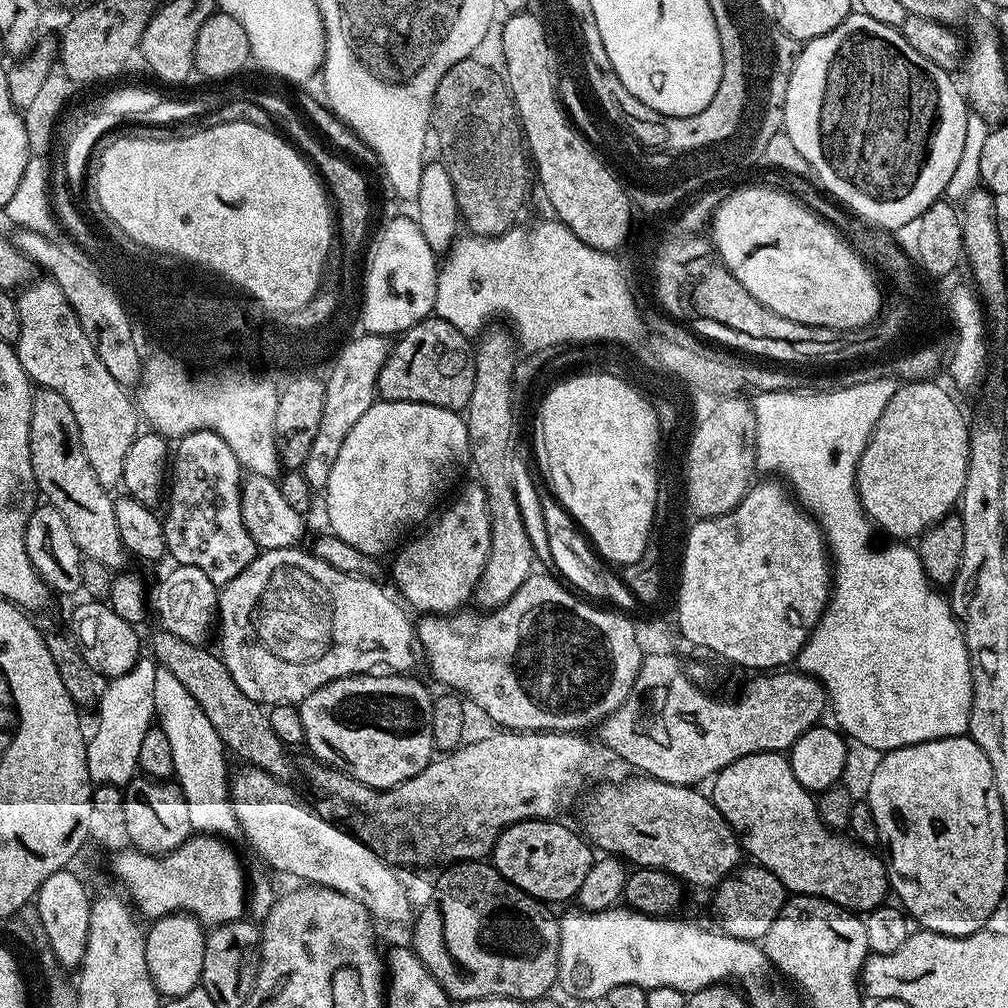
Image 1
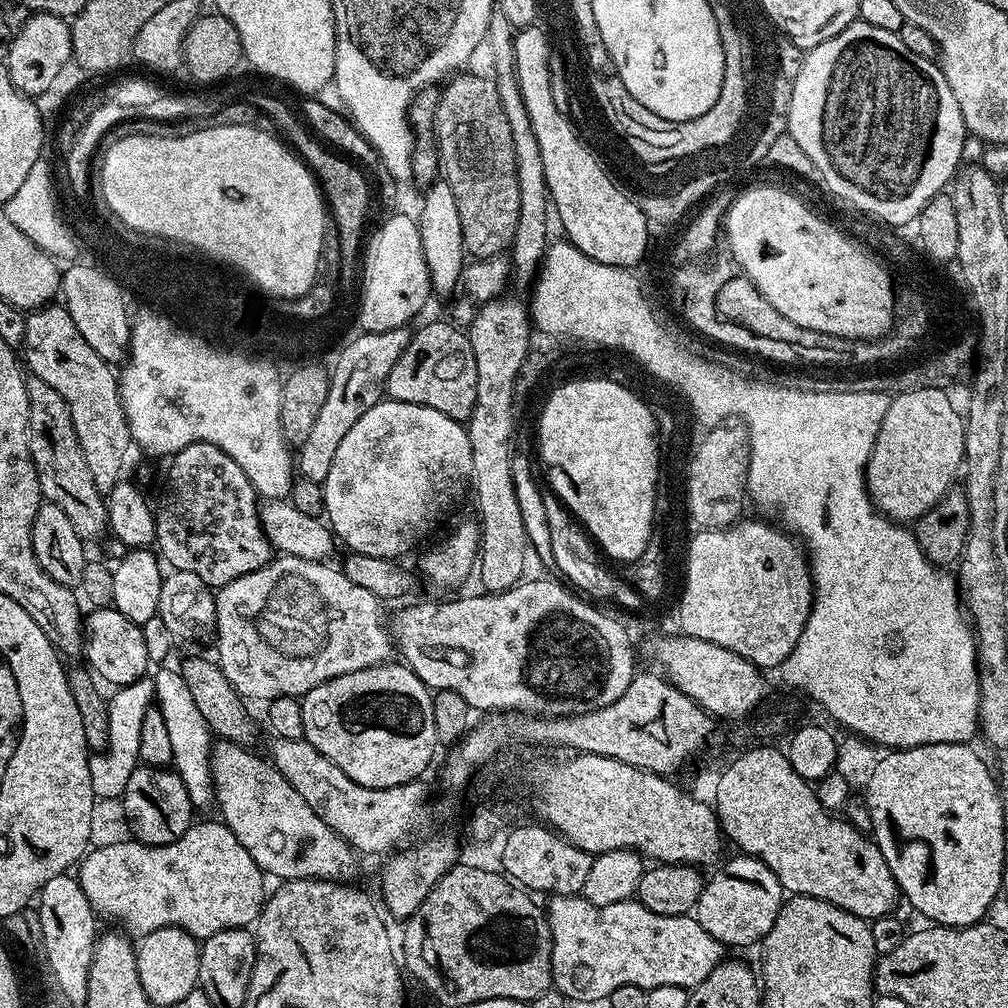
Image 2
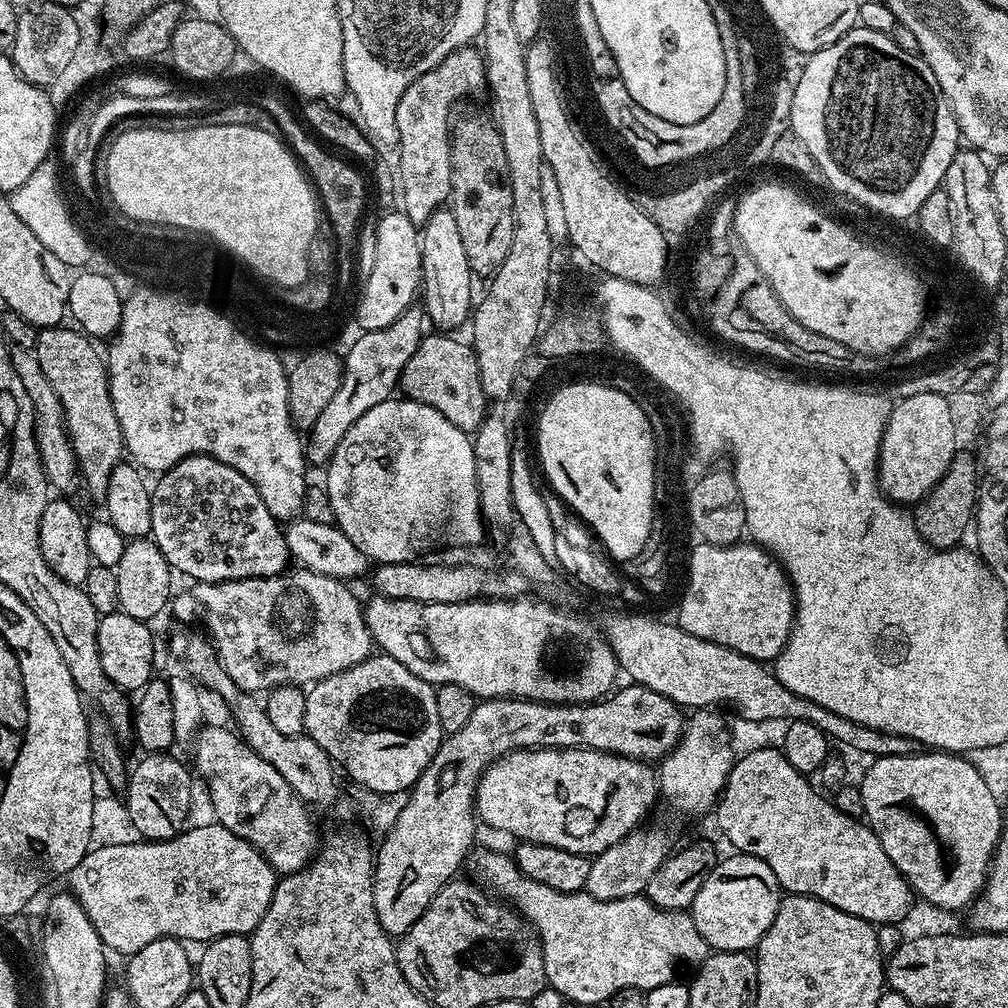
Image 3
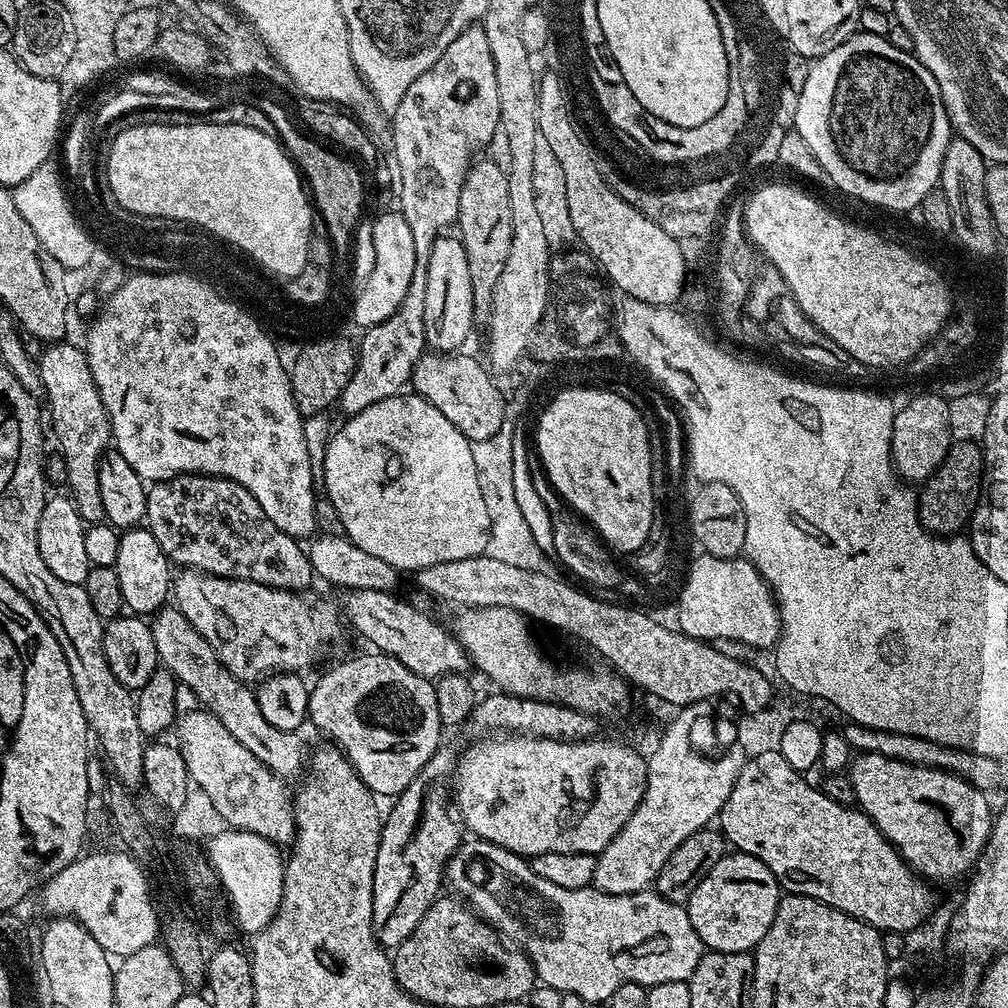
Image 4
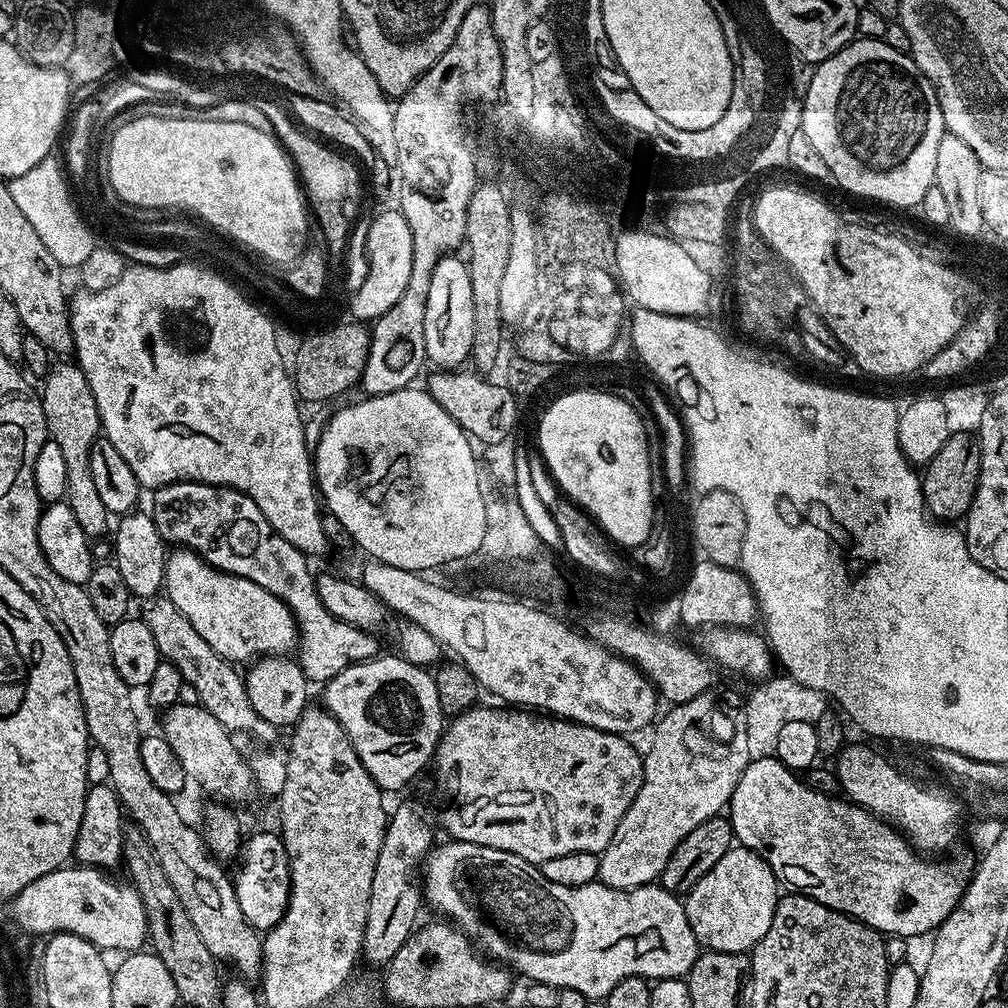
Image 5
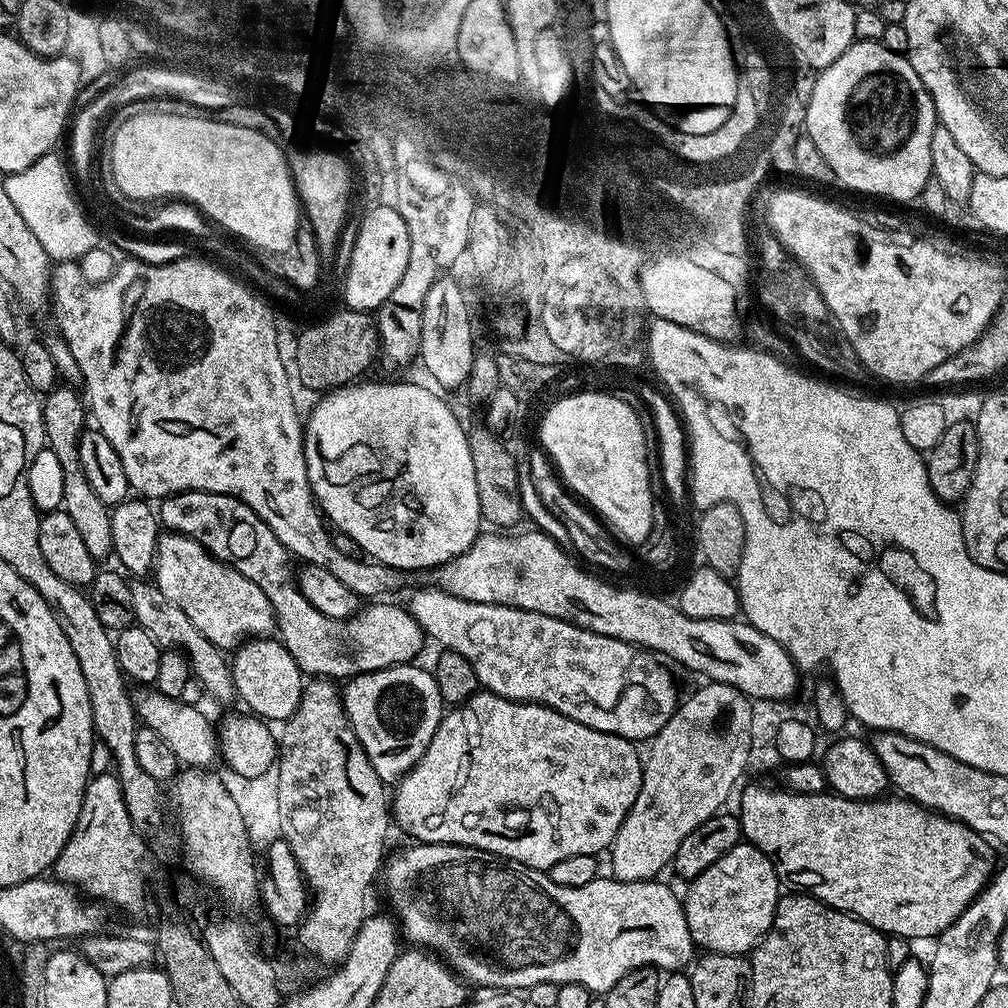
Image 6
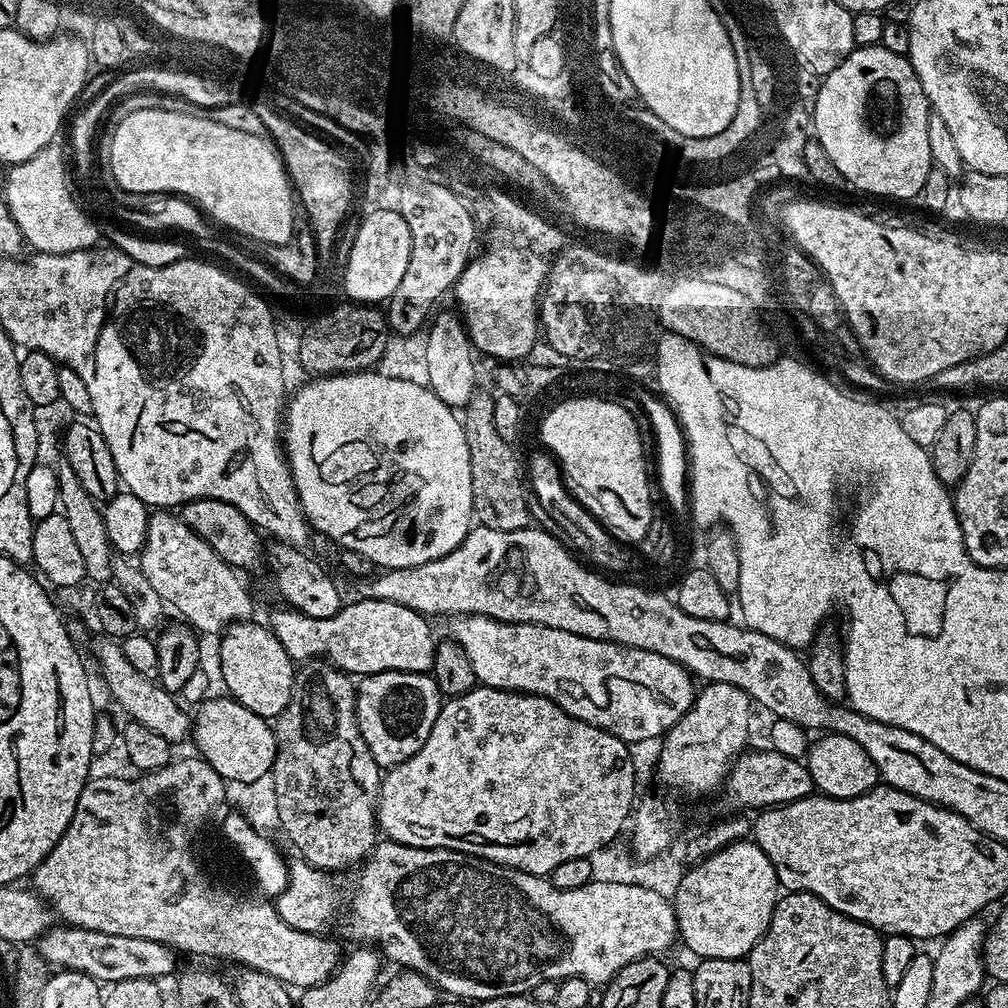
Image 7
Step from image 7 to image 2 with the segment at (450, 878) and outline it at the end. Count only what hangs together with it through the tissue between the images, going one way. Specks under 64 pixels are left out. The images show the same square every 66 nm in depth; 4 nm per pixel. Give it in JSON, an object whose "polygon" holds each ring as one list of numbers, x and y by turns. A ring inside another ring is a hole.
{"polygon":[[580,894,554,896,547,902,549,904,546,904,546,915,550,926,550,934,552,935,552,983,557,990,568,997,569,1001,576,999,606,999,611,992,618,990,618,986,626,986,627,984,646,989,657,988,658,986,682,986,691,990,697,988,706,978,706,974,710,974,710,970,714,970,714,966,718,966,722,959,721,944,710,934,706,934,706,930,702,930,702,926,696,921,695,915,692,914,687,916,654,914,650,910,646,910,646,906,642,906,639,900,635,898,614,902,610,906,594,906]]}

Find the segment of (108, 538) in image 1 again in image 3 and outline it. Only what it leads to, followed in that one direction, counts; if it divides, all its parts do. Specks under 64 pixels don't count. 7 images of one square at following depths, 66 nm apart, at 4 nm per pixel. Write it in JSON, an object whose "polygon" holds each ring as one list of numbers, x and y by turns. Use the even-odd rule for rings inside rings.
{"polygon":[[11,347,11,365,15,373,21,379,25,387,26,396,30,400,31,408,34,410,35,440,38,446,40,461,43,463,44,475,49,485,56,488,61,497,75,497,75,492,81,491,82,484,79,479,79,468,76,465,76,455,73,453,71,444,68,443,67,428,64,427,64,411,61,406,61,399,55,393,53,386,46,380,46,374,42,371,36,355,33,351]]}

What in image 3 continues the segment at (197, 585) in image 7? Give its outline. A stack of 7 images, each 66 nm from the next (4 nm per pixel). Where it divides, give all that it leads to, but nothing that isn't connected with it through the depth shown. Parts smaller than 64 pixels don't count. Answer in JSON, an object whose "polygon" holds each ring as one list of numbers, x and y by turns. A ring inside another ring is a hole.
{"polygon":[[297,567,296,572,285,570,279,576,255,576,249,580,223,580,220,584,200,584,195,589,194,595,199,611,204,614,204,624,207,635,210,637,219,656,226,674,244,692,253,694,264,694,273,688,281,688,283,684,294,684,297,686,311,686,318,680,324,680,327,676,333,676,336,672,346,670,358,662,367,660,374,652,374,641,368,633,368,627,364,621,364,610,361,601,356,601,356,596,351,592,349,585,342,580,335,580,330,576,323,576,317,572,311,572,309,568]]}

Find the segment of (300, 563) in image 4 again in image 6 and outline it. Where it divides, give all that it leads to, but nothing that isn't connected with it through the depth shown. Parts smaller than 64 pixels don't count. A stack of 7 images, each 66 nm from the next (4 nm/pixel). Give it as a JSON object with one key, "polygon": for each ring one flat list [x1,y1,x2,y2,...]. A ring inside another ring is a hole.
{"polygon":[[194,490,193,492,175,492,173,496,165,496,158,504,158,519,165,529,169,532,178,532,183,536,191,536,193,540,208,551,214,559,220,560,224,564,228,564,234,570,238,570,238,574,242,574,246,578,250,578,250,582,254,582,254,586,258,586,262,590,262,594,266,594,266,598,272,607,272,614,274,617,274,628,278,633,278,639,284,645,284,649,289,652,294,658,294,662,298,662,301,672,307,674,312,678,337,678,336,676,344,676,343,678,351,678,360,675,361,672,377,672,382,668,388,668,392,664,410,664,417,658,416,655,423,650,426,645,426,637,422,629,418,626,418,622,412,613,408,611,407,607,396,604,376,604,380,602,372,602,369,608,361,607,354,615,347,616,345,620,338,618,330,618,326,614,322,614,318,610,314,610,314,606,306,598,306,594,302,594,300,585,298,583,298,572,294,565,293,557,288,555,288,549,282,546,282,542,278,542,278,538,274,534,274,530,270,530,270,526,266,526,266,522,262,522,262,518,258,518,258,514,254,514,254,510,250,510,250,506,246,506,238,498,227,496,226,494,218,494,217,492,207,492,206,490]]}

